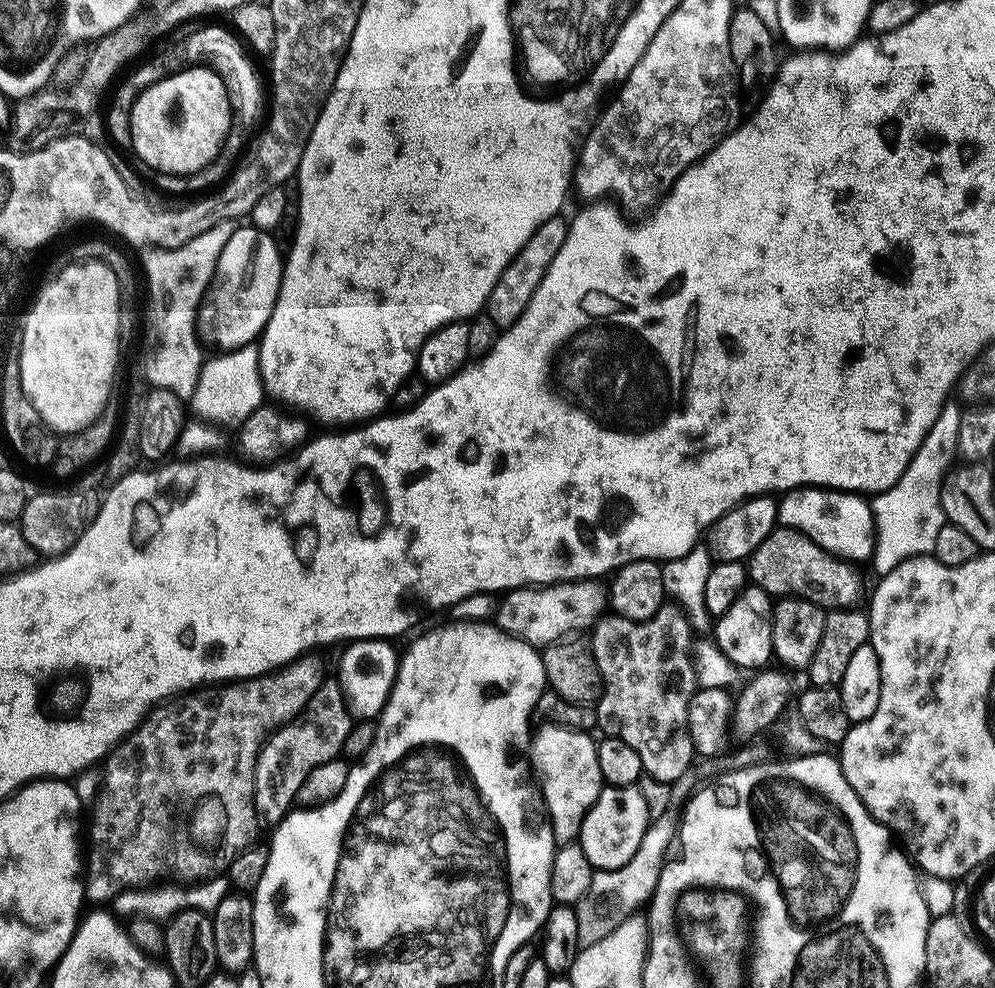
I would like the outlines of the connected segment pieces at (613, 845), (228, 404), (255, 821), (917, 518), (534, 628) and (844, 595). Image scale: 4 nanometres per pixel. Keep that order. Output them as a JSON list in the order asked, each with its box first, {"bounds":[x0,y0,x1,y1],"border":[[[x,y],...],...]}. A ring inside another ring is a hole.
[{"bounds":[578,786,650,870],"border":[[[605,786],[582,822],[578,843],[582,846],[588,861],[592,863],[593,869],[616,870],[633,858],[641,845],[642,836],[646,834],[649,821],[650,813],[646,806],[646,798],[639,787]]]},{"bounds":[190,343,265,428],"border":[[[255,343],[247,344],[242,348],[236,348],[232,352],[216,354],[216,357],[209,357],[203,367],[200,368],[199,380],[195,384],[194,394],[190,401],[190,408],[199,415],[197,416],[205,423],[215,426],[232,428],[239,426],[242,421],[250,416],[258,407],[263,405],[265,391],[260,378],[260,351]]]},{"bounds":[84,654,326,906],"border":[[[305,654],[297,660],[292,660],[280,668],[275,668],[273,672],[267,672],[265,676],[252,676],[248,680],[234,680],[221,683],[219,686],[204,686],[199,690],[193,690],[187,694],[181,694],[175,698],[169,698],[156,705],[143,720],[140,725],[129,732],[103,761],[103,780],[99,786],[99,792],[94,797],[92,808],[92,849],[86,852],[86,875],[84,876],[84,895],[93,905],[104,906],[114,899],[119,892],[127,892],[130,888],[143,889],[145,886],[152,886],[157,883],[156,879],[167,870],[171,864],[184,864],[187,860],[192,860],[192,872],[198,876],[196,878],[211,878],[213,876],[225,875],[234,862],[234,858],[240,852],[253,847],[257,843],[256,831],[262,828],[262,821],[256,814],[254,806],[254,774],[256,773],[256,763],[258,754],[265,740],[272,735],[276,729],[289,724],[293,718],[300,713],[310,702],[314,690],[324,683],[326,673],[324,664],[319,660],[319,655]]]},{"bounds":[870,402,962,577],"border":[[[949,402],[940,409],[938,418],[934,418],[934,426],[930,426],[930,430],[926,430],[926,438],[922,438],[922,446],[918,446],[914,458],[910,458],[906,470],[902,470],[902,478],[898,478],[894,486],[871,497],[876,550],[870,565],[877,577],[885,576],[903,560],[910,560],[913,556],[927,556],[934,550],[938,530],[942,530],[946,522],[942,510],[944,478],[958,460],[958,426],[962,408],[959,403],[955,403]]]},{"bounds":[494,579,610,646],"border":[[[599,579],[565,580],[563,584],[542,584],[527,588],[513,588],[503,593],[500,609],[494,623],[497,628],[517,636],[533,646],[555,644],[569,634],[591,629],[596,621],[605,615],[610,596]]]},{"bounds":[746,526,864,610],"border":[[[777,526],[769,536],[752,551],[746,561],[748,579],[753,585],[766,590],[773,598],[797,596],[814,602],[825,610],[850,608],[859,605],[860,591],[864,584],[855,563],[832,556],[822,546],[818,546],[806,534],[793,528]]]}]

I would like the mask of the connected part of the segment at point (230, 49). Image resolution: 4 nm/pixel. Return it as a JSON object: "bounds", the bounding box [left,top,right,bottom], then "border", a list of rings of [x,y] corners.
{"bounds":[108,22,266,145],"border":[[[216,22],[209,24],[212,24],[209,28],[200,28],[197,32],[190,33],[185,38],[184,45],[181,48],[168,48],[165,52],[158,53],[157,56],[149,55],[147,59],[137,63],[127,73],[128,77],[130,77],[130,82],[126,82],[126,86],[118,86],[115,89],[116,97],[113,98],[112,105],[108,108],[108,132],[118,143],[124,145],[129,143],[128,123],[132,113],[132,104],[142,94],[142,90],[154,86],[154,82],[172,75],[173,72],[181,72],[186,66],[204,65],[211,68],[213,72],[218,73],[226,88],[238,88],[238,92],[231,92],[228,96],[230,102],[234,102],[234,127],[232,133],[240,136],[243,144],[247,145],[249,143],[250,133],[253,131],[252,123],[259,116],[261,119],[262,109],[266,104],[265,93],[264,96],[260,93],[260,76],[256,73],[255,66],[248,61],[249,53],[246,51],[240,36],[228,28],[228,32],[224,28],[219,28]]]}

